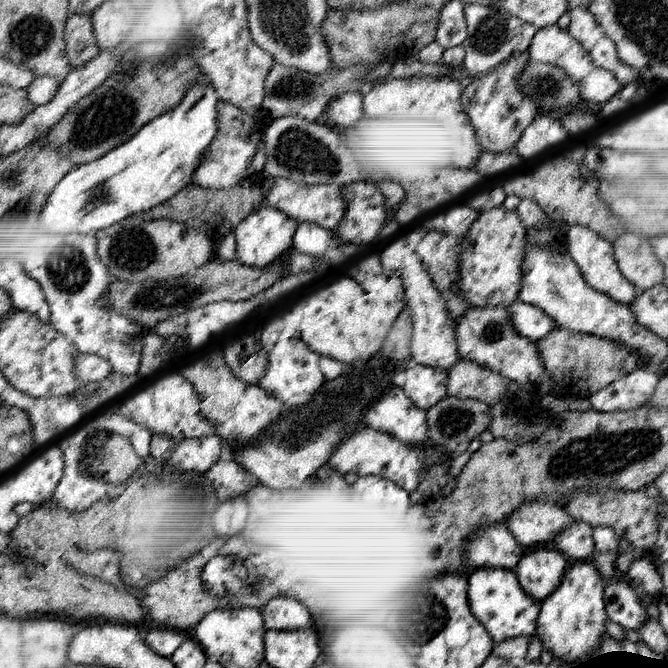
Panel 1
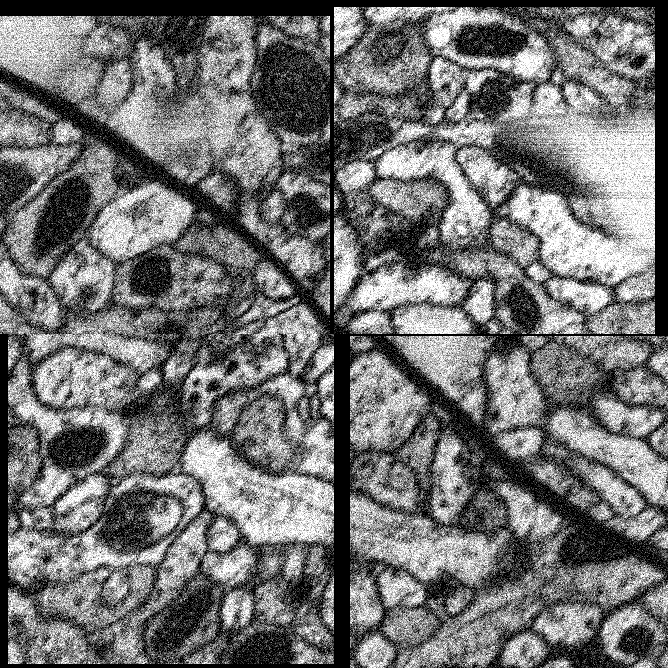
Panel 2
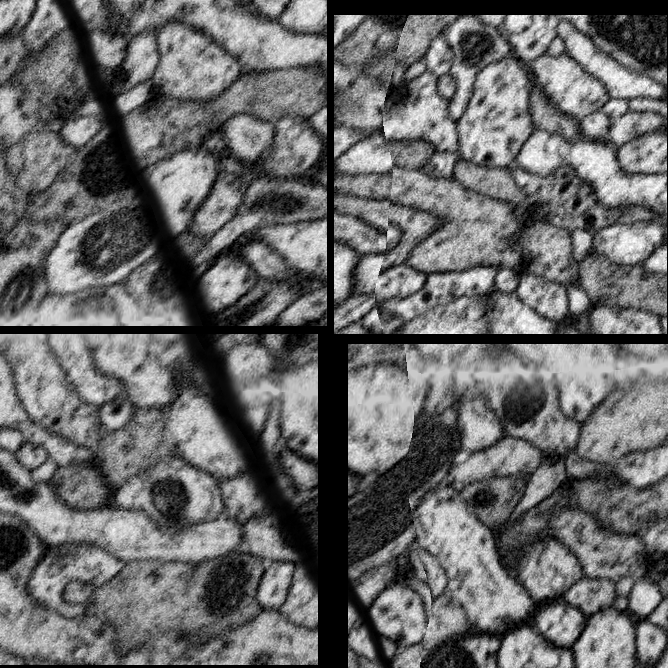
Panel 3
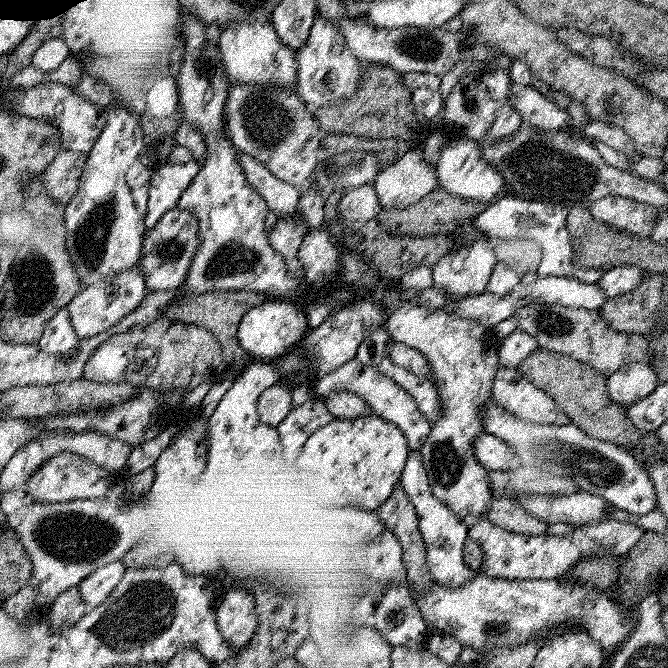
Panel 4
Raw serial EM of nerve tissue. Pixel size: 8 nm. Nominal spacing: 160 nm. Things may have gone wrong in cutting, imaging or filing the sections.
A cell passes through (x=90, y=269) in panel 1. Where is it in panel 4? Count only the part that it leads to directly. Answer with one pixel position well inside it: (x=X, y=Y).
(x=60, y=340)

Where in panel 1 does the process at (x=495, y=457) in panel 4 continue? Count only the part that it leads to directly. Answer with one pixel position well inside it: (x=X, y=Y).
(x=532, y=322)

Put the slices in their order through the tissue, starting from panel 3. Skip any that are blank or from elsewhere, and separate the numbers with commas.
3, 1, 2, 4

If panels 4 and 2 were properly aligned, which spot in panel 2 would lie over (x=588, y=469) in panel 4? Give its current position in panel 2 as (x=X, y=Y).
(x=587, y=472)

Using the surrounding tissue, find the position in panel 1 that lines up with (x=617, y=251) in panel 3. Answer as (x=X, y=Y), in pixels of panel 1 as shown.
(x=620, y=175)

